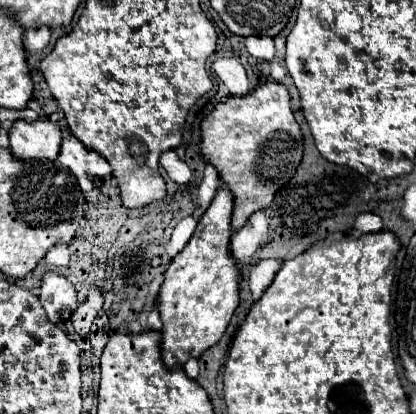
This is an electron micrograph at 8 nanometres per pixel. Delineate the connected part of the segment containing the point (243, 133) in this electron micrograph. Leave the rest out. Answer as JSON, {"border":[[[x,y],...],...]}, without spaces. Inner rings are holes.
{"border":[[[266,79],[244,97],[230,95],[228,101],[218,103],[202,121],[200,151],[206,161],[218,169],[222,183],[226,183],[234,195],[234,231],[238,231],[254,211],[272,203],[278,181],[290,179],[302,161],[302,131],[294,119],[290,101],[286,85]]]}

